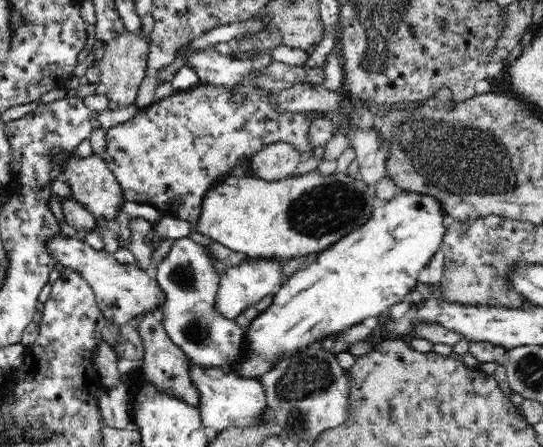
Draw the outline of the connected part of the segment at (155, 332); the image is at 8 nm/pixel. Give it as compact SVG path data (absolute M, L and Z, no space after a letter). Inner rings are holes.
M151 312L146 316L139 316L132 322L138 328L142 342L144 342L144 357L139 377L153 383L157 389L181 398L186 403L198 408L200 392L191 379L190 365L192 365L192 360L170 340L170 336L166 334L166 330L162 327L162 320L158 321L156 317L160 317L160 313Z

